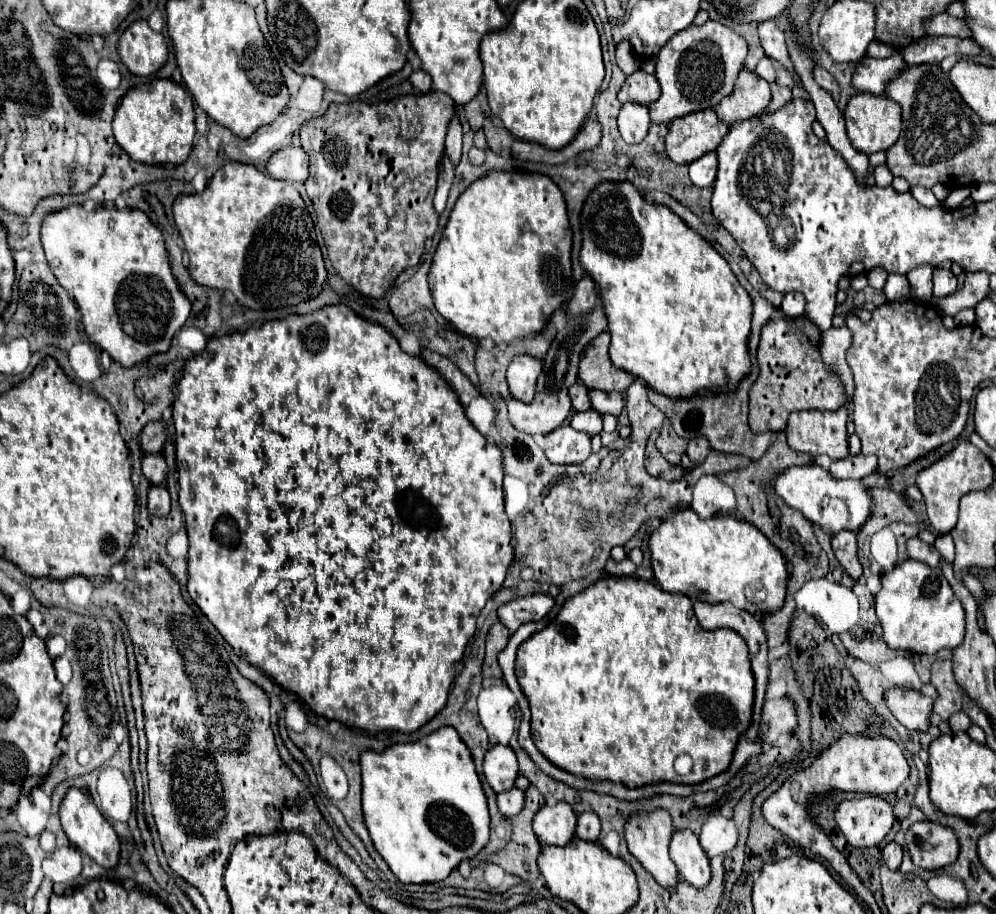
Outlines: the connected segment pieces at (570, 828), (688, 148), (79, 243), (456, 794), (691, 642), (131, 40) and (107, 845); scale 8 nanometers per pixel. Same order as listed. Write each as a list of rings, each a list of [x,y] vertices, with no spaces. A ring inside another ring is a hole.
[[[554,802],[544,804],[534,816],[534,832],[542,844],[564,846],[574,838],[576,814],[570,804]]]
[[[714,110],[690,112],[680,120],[672,120],[666,134],[666,156],[674,164],[690,164],[716,150],[726,134],[728,124],[718,120]]]
[[[70,206],[44,218],[42,246],[56,280],[74,296],[90,342],[106,350],[112,360],[124,368],[140,364],[154,354],[168,352],[172,338],[188,320],[192,304],[172,276],[162,232],[144,212],[116,208],[86,212],[84,206]]]
[[[452,726],[432,732],[424,742],[396,744],[386,752],[362,752],[362,808],[368,832],[388,862],[390,870],[404,884],[434,884],[450,876],[462,860],[474,858],[490,838],[488,802],[474,768],[468,746]]]
[[[606,576],[588,586],[578,596],[570,598],[558,616],[544,628],[542,632],[534,634],[532,640],[526,640],[524,646],[518,648],[516,658],[516,678],[530,702],[532,710],[532,740],[540,748],[540,752],[558,768],[584,776],[588,780],[612,780],[614,784],[628,784],[644,786],[644,784],[658,784],[658,782],[676,782],[676,784],[700,784],[720,772],[728,770],[732,762],[732,754],[738,742],[738,736],[750,728],[752,722],[752,704],[754,704],[754,674],[748,658],[746,642],[728,628],[720,630],[704,630],[700,628],[694,612],[692,602],[688,596],[682,594],[668,594],[660,590],[656,584],[634,578],[634,576]],[[680,754],[688,754],[694,760],[694,766],[688,774],[678,774],[674,770],[674,760]]]
[[[146,20],[134,22],[120,38],[118,52],[128,70],[136,76],[156,74],[168,60],[168,44]]]
[[[70,788],[66,798],[60,804],[60,822],[62,828],[66,832],[66,836],[70,838],[70,844],[80,848],[80,852],[88,854],[98,866],[104,868],[116,868],[118,860],[120,860],[120,840],[116,830],[112,828],[112,824],[100,814],[100,810],[94,806],[92,798],[78,788]]]

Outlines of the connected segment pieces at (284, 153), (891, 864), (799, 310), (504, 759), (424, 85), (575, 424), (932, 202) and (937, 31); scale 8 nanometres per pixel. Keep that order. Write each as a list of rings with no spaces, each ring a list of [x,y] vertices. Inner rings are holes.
[[[288,146],[276,154],[272,154],[266,172],[276,180],[288,182],[304,182],[308,178],[308,154],[302,148]]]
[[[890,842],[890,844],[886,844],[886,846],[882,848],[882,860],[884,860],[884,864],[886,864],[888,868],[892,868],[892,870],[896,870],[896,868],[900,866],[902,854],[904,854],[904,850],[902,850],[902,846],[900,846],[898,842]]]
[[[788,292],[782,302],[782,312],[788,318],[800,318],[804,316],[804,306],[806,306],[806,300],[804,296],[800,296],[800,292]]]
[[[496,744],[488,750],[484,758],[484,776],[494,792],[504,792],[514,786],[518,778],[518,762],[510,746]]]
[[[414,70],[410,76],[410,82],[420,90],[420,92],[430,92],[430,76],[424,70]]]
[[[590,408],[586,412],[576,412],[572,416],[572,420],[570,420],[570,426],[574,430],[582,430],[582,432],[586,432],[590,436],[596,436],[596,434],[602,432],[602,416],[594,408]]]
[[[910,186],[909,192],[920,204],[924,206],[936,206],[936,204],[938,204],[938,200],[934,198],[934,194],[931,189],[921,186]]]
[[[938,14],[926,24],[928,36],[958,36],[958,38],[970,38],[972,32],[968,24],[960,18],[952,18],[948,14]]]

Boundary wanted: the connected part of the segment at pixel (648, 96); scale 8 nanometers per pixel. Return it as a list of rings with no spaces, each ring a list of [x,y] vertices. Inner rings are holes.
[[[634,72],[632,76],[626,78],[624,86],[620,88],[618,92],[618,100],[622,104],[626,102],[636,102],[636,104],[652,104],[656,98],[660,96],[660,86],[658,86],[658,80],[654,74],[648,74],[648,72]]]

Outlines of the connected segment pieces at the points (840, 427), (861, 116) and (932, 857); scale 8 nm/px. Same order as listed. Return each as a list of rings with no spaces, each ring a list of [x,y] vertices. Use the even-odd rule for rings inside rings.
[[[840,408],[836,412],[792,412],[786,428],[788,446],[812,456],[828,454],[832,460],[840,460],[848,456],[846,422],[846,408]]]
[[[868,92],[854,94],[844,108],[846,130],[848,130],[848,138],[850,138],[852,146],[864,154],[880,152],[880,150],[886,152],[892,144],[896,144],[896,140],[900,136],[900,128],[902,128],[900,114],[902,114],[900,106],[886,94],[882,94],[882,96],[872,96]]]
[[[924,820],[910,826],[906,844],[912,854],[912,862],[924,870],[938,870],[956,862],[960,846],[952,828]]]

